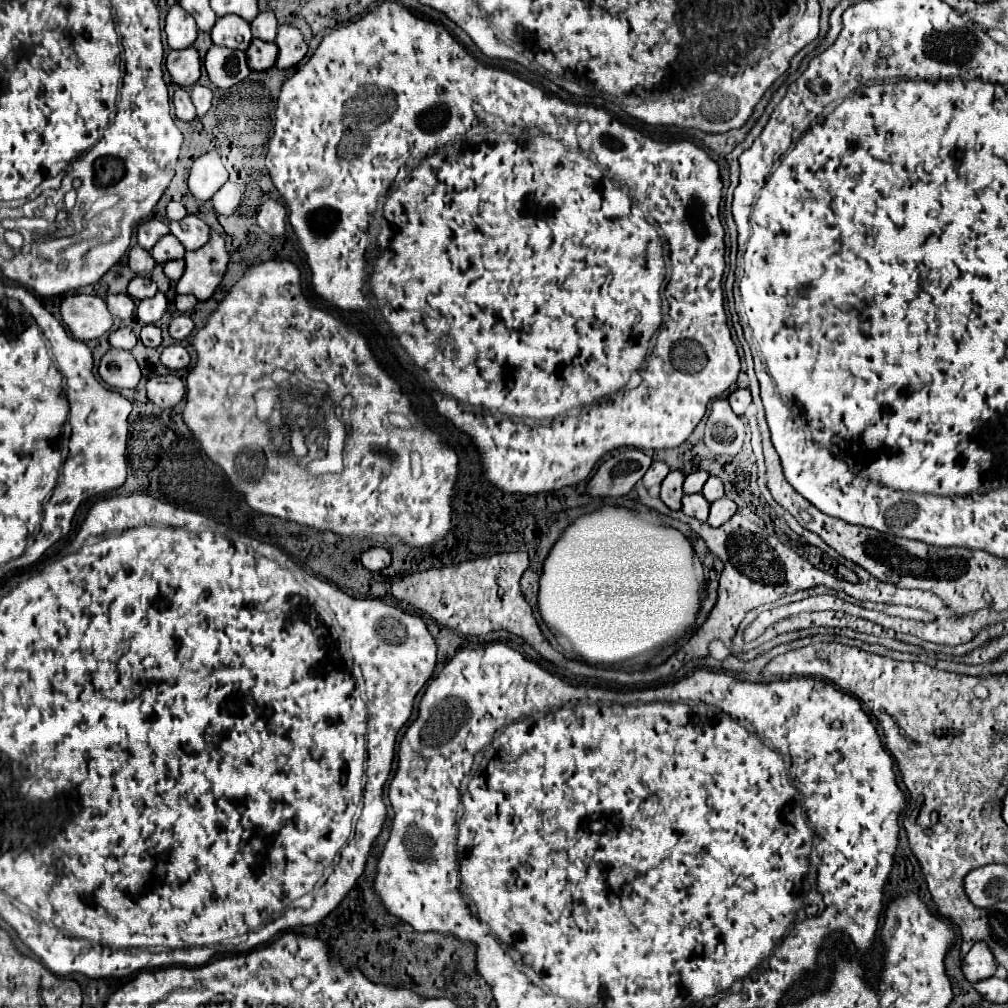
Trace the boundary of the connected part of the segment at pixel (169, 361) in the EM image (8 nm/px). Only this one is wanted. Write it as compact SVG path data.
M179 343L165 347L163 353L161 353L161 363L163 363L165 367L173 369L173 371L185 369L185 367L189 365L189 361L191 361L191 357L189 357L187 349L185 349L183 345L179 345Z

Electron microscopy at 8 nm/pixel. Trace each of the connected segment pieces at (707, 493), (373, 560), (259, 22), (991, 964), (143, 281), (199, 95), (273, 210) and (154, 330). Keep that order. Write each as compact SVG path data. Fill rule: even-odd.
M709 477L707 479L707 483L703 485L703 497L709 501L709 503L713 503L713 501L717 501L717 499L721 499L725 493L723 493L723 483L721 483L721 479L717 479L717 477Z
M369 547L361 553L361 561L369 571L379 571L391 563L391 555L383 547Z
M265 11L265 13L259 13L253 21L251 21L251 31L253 31L253 37L261 39L261 41L275 41L277 37L277 19L271 11Z
M975 943L961 963L961 971L969 983L977 983L995 975L995 969L995 957L985 943Z
M135 277L129 287L127 287L127 293L135 299L147 299L147 297L153 297L157 293L157 283L147 279L147 277Z
M195 85L195 87L191 89L191 99L193 99L195 107L197 107L197 115L203 117L203 115L211 109L213 93L211 93L211 89L207 89L207 87L203 87L203 85Z
M267 199L261 205L261 211L257 213L257 225L271 237L279 237L285 233L285 217L287 211L285 207L275 201L275 199Z
M145 325L141 329L139 339L143 341L145 347L159 347L161 345L161 329L157 325Z

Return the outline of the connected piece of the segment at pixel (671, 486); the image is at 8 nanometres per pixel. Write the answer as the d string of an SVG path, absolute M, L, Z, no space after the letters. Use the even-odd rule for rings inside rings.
M671 471L663 483L661 483L661 499L667 507L673 511L681 509L681 497L683 497L683 479L685 475L681 471Z

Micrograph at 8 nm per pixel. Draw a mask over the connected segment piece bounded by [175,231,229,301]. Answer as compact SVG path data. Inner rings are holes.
M211 231L211 241L197 251L185 253L185 273L177 283L177 293L191 293L207 301L219 287L229 263L223 237Z

